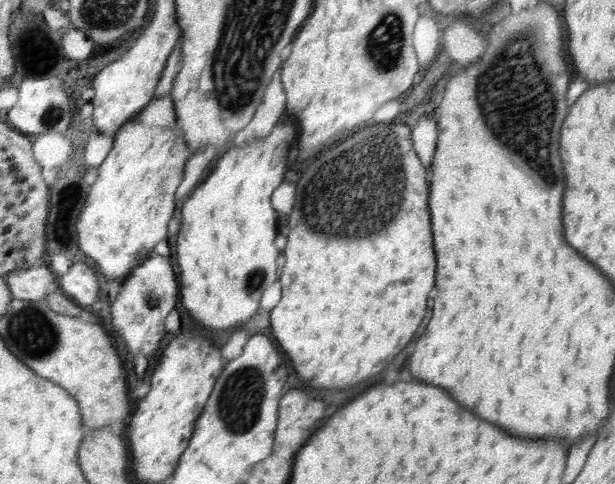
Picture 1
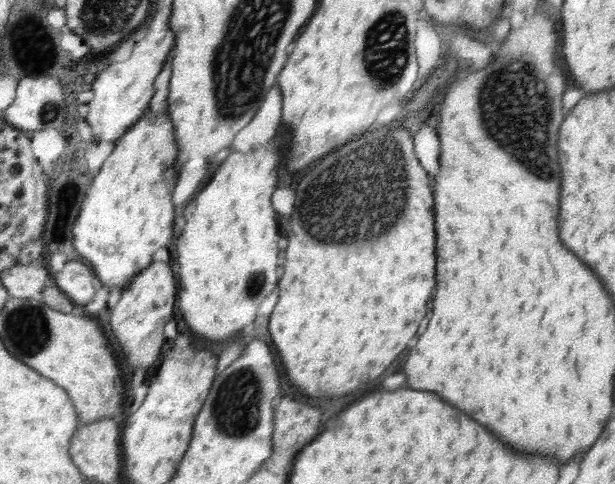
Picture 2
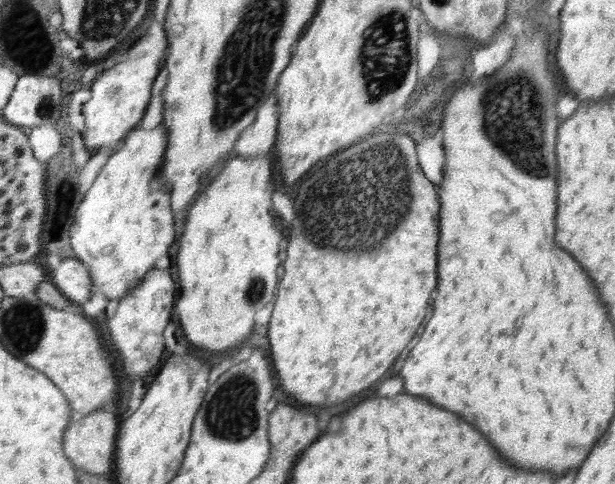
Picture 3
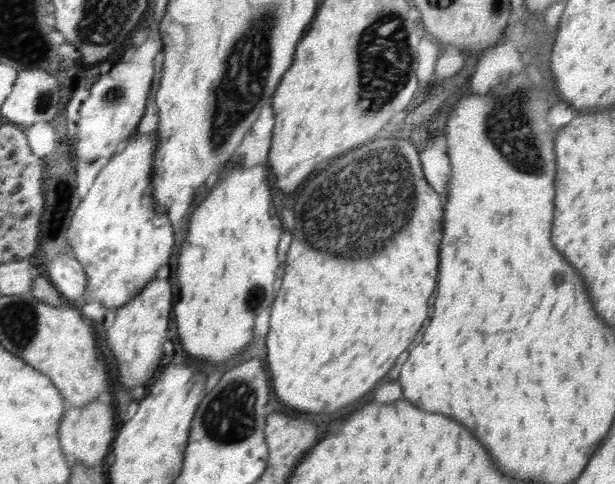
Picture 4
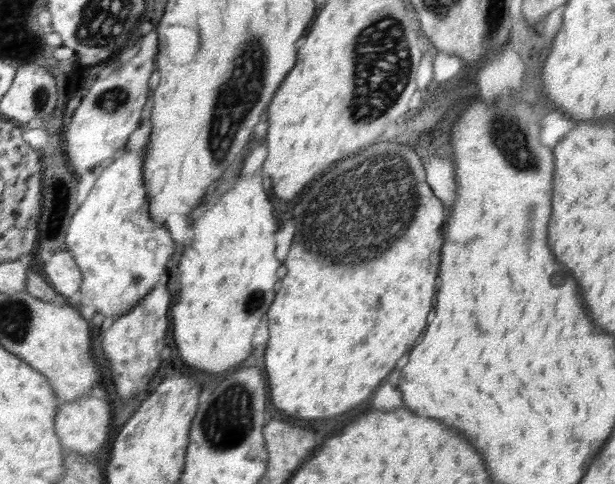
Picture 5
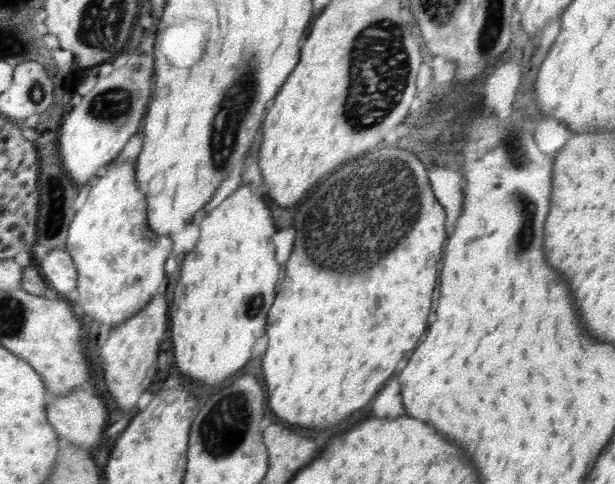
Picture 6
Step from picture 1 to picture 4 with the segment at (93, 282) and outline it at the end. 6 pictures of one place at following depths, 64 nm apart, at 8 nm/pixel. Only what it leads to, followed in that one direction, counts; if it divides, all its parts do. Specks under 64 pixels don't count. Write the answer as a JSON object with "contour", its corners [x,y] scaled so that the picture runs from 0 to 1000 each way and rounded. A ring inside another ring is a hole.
{"contour":[[[107,525],[91,533],[88,543],[78,550],[81,583],[104,612],[127,620],[127,624],[140,599],[140,585],[143,585],[137,552],[130,545],[117,531],[117,525]]]}

